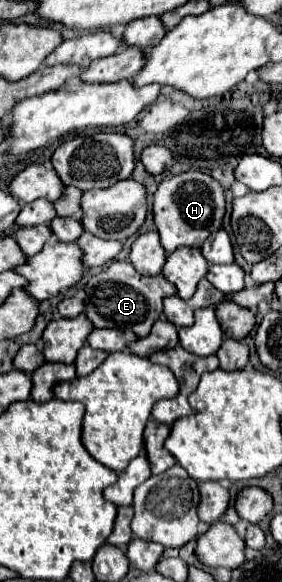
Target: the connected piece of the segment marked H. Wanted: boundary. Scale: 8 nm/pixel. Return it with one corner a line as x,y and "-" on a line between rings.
187,171
167,177
159,183
153,195
153,223
161,235
163,249
175,251
181,245
201,247
211,231
221,227
225,215
223,187
203,171

